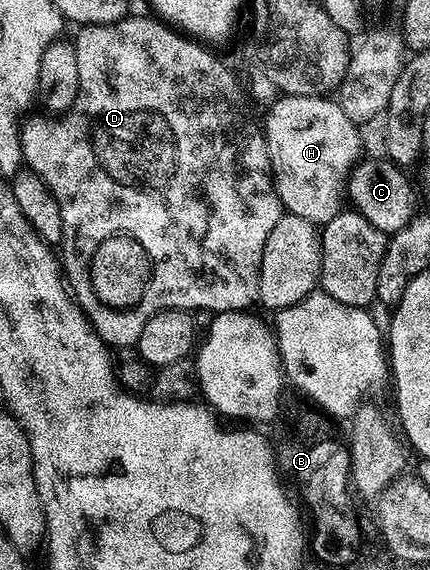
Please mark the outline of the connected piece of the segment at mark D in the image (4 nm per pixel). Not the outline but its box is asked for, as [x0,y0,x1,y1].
[20,16,282,347]

